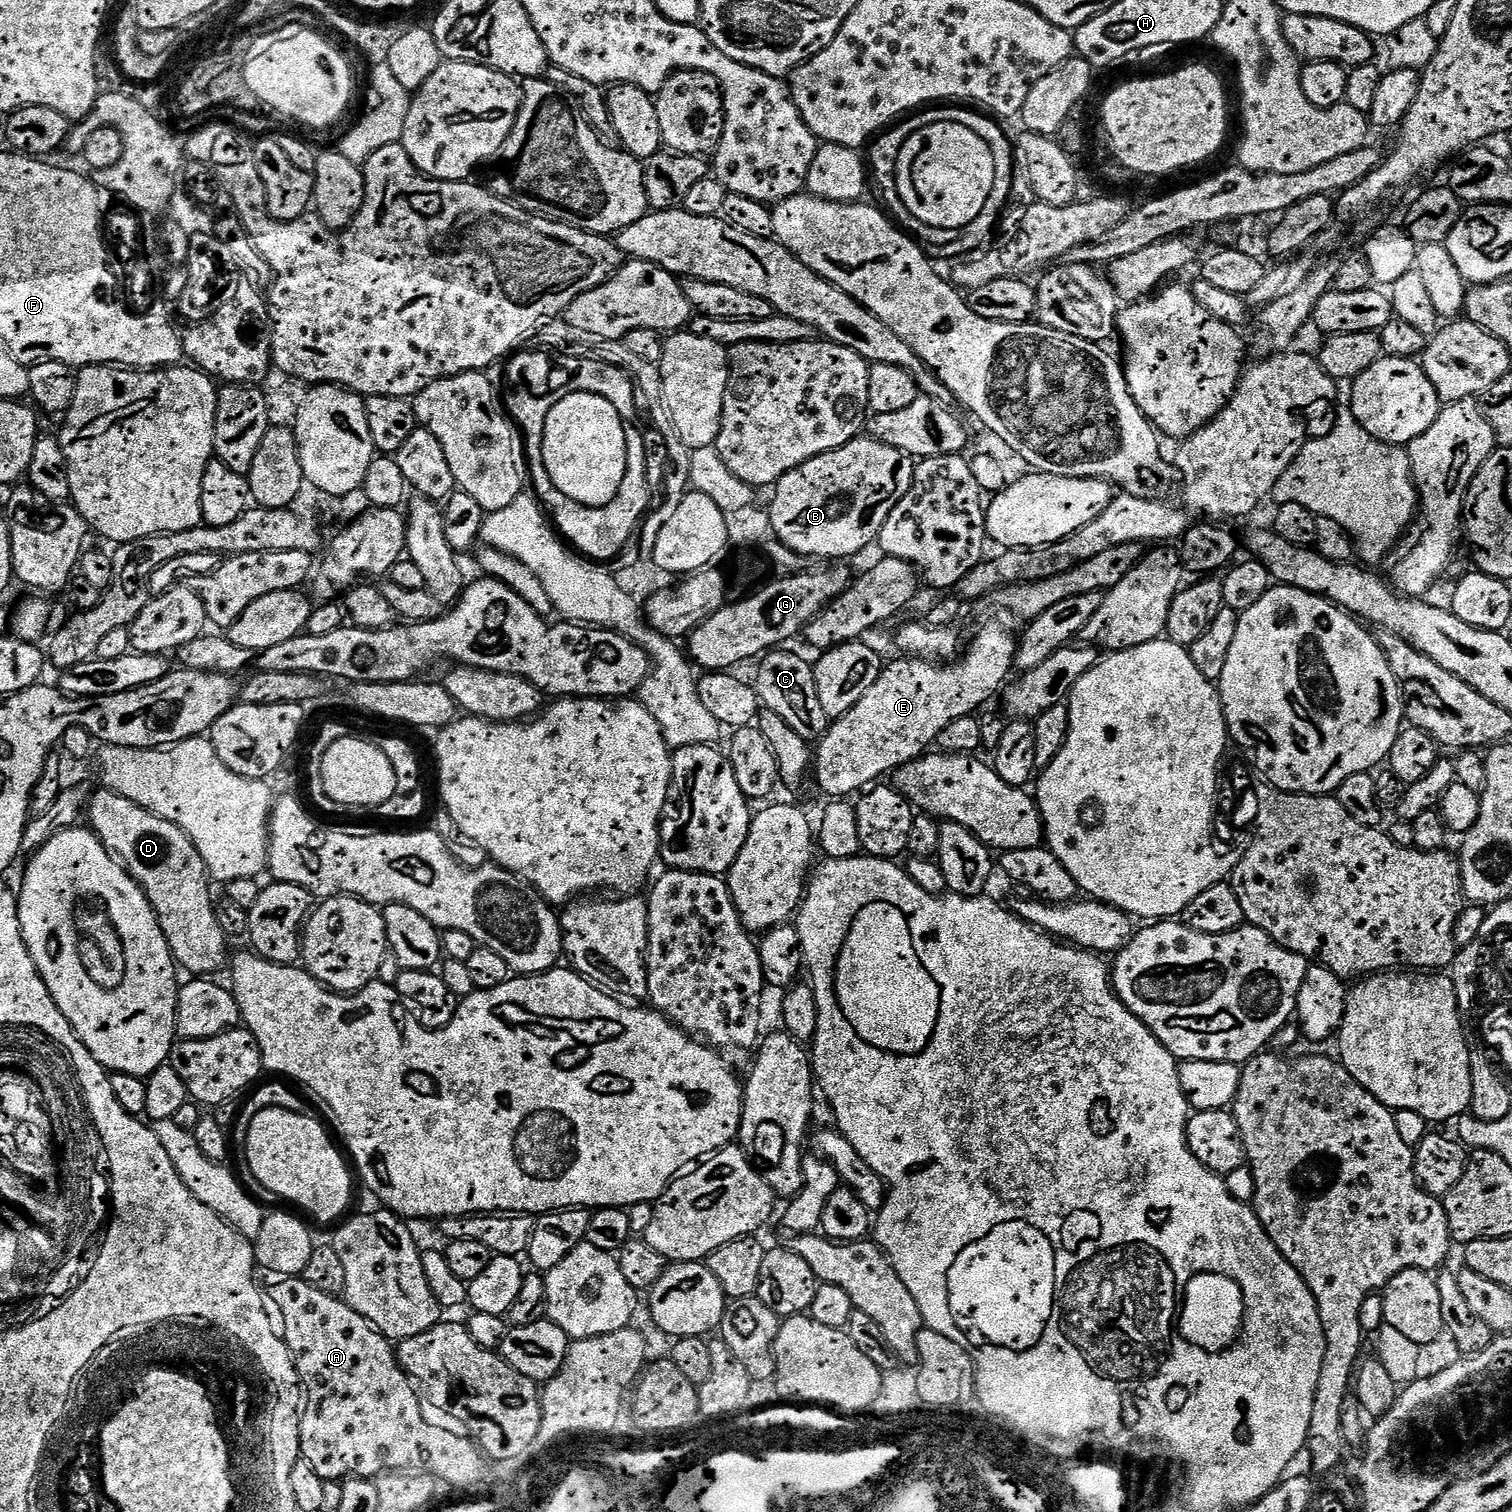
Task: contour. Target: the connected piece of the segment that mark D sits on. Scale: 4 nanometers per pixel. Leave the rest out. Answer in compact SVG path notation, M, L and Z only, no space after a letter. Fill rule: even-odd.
M107 790L91 797L86 816L92 819L90 827L105 848L144 889L177 965L192 972L188 974L216 974L212 972L223 964L225 967L229 941L222 926L218 926L217 905L212 904L212 892L208 889L208 868L188 835L174 822L166 822L166 818L158 818L150 810L130 802L130 798Z

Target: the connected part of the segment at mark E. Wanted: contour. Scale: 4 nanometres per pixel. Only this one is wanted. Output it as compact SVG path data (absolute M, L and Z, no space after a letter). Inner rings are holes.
M984 628L973 638L972 645L963 649L962 655L955 662L900 658L904 660L896 660L893 664L885 663L874 686L870 686L870 690L866 690L866 694L858 698L858 702L849 712L835 717L828 733L819 737L820 749L817 747L814 752L817 786L828 798L852 798L883 781L887 772L895 773L903 764L909 764L910 761L925 755L939 741L942 730L946 730L950 722L958 722L958 718L979 713L985 707L983 704L1009 683L1014 672L1017 643L1015 635L1007 636L1004 632L996 633Z

